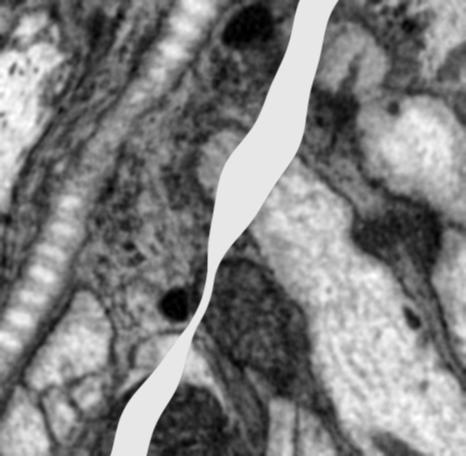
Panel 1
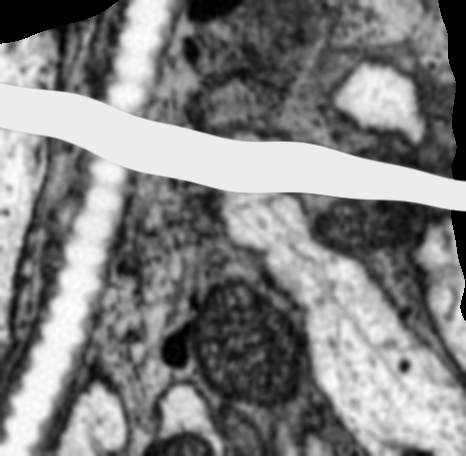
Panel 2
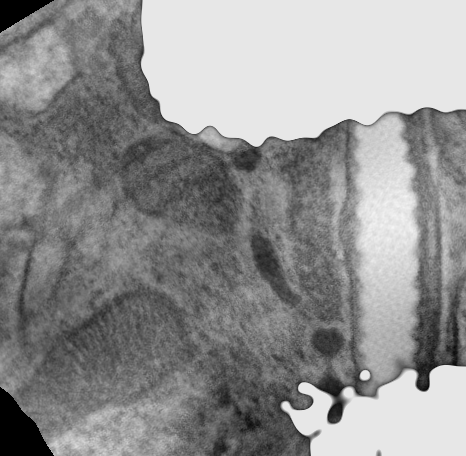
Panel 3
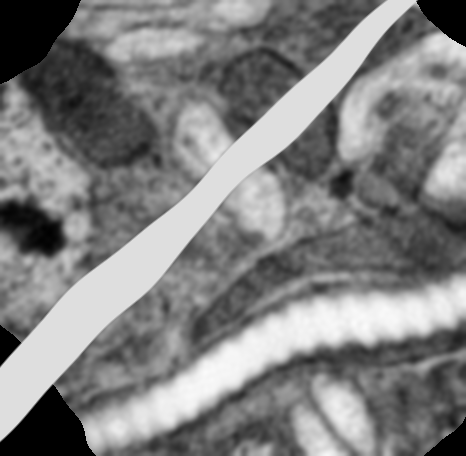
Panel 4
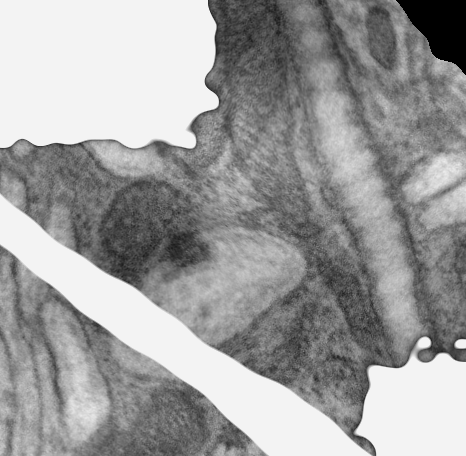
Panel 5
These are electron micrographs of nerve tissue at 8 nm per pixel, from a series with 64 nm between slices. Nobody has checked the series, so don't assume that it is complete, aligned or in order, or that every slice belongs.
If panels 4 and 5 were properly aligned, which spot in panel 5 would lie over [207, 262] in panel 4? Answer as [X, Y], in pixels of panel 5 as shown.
[306, 315]

